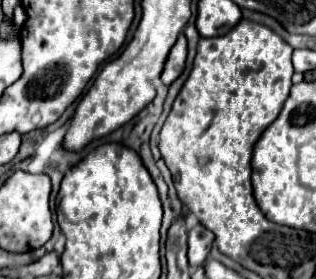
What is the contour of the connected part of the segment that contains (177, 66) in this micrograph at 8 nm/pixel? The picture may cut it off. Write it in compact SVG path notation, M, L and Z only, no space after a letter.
M178 36L178 42L174 44L174 48L170 50L170 56L164 64L164 72L162 72L162 82L166 86L170 86L182 72L184 72L184 64L186 64L186 54L188 54L188 46L186 46L186 36Z

